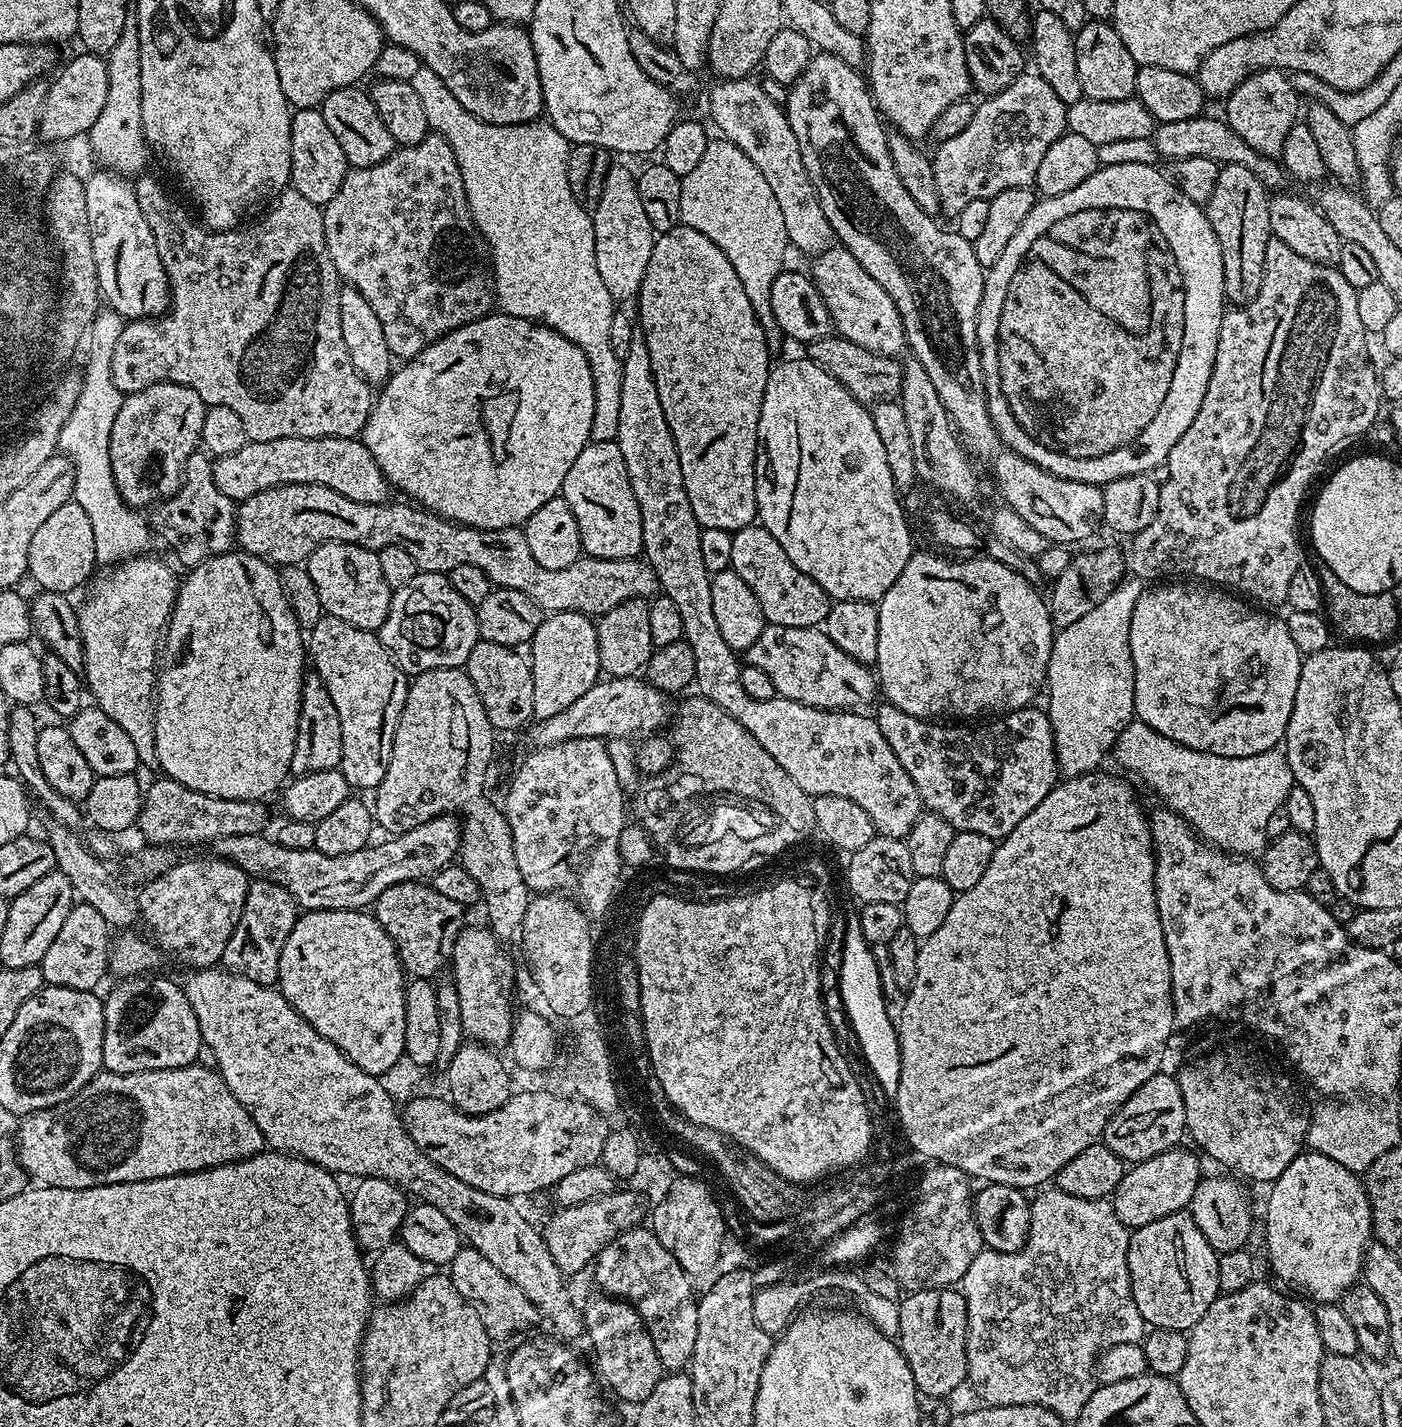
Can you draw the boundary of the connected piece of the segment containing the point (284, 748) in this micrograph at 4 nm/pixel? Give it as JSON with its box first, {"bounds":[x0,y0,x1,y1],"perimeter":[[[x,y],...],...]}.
{"bounds":[156,550,306,801],"perimeter":[[[243,550],[223,552],[195,565],[188,577],[179,581],[172,616],[168,619],[162,644],[162,663],[156,673],[156,759],[164,767],[163,775],[177,780],[190,790],[218,798],[263,801],[276,787],[289,779],[290,758],[294,758],[294,738],[298,734],[298,714],[302,698],[302,682],[306,675],[306,636],[286,602],[280,585],[279,571],[267,560],[252,556]]]}

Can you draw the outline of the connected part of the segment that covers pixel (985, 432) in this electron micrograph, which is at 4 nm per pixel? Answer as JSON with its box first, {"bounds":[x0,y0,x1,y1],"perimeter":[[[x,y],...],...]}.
{"bounds":[786,54,1104,546],"perimeter":[[[816,54],[811,57],[804,73],[787,91],[786,113],[790,127],[794,130],[795,137],[798,138],[798,150],[802,150],[802,162],[806,166],[806,174],[810,174],[810,182],[822,202],[822,210],[830,222],[835,239],[850,254],[854,254],[854,258],[858,258],[862,270],[866,270],[866,274],[870,274],[870,278],[874,278],[874,282],[878,282],[878,286],[882,286],[882,290],[886,290],[886,294],[890,294],[890,298],[894,298],[894,306],[898,306],[898,314],[902,318],[907,347],[910,349],[910,352],[912,348],[911,355],[915,360],[922,362],[922,366],[926,366],[926,374],[930,374],[930,382],[934,382],[934,390],[938,390],[938,398],[942,398],[942,406],[946,406],[948,415],[951,416],[952,423],[962,437],[963,443],[973,453],[976,451],[982,459],[989,460],[992,463],[992,476],[996,479],[996,484],[1000,487],[1001,494],[1004,495],[1003,503],[1007,507],[1014,509],[1018,514],[1018,518],[1023,518],[1025,522],[1030,522],[1030,526],[1034,526],[1034,530],[1038,530],[1038,534],[1045,536],[1049,544],[1080,546],[1076,544],[1090,539],[1096,531],[1101,531],[1104,522],[1104,506],[1102,504],[1102,498],[1104,497],[1103,487],[1098,484],[1087,484],[1086,482],[1074,482],[1066,478],[1058,478],[1054,474],[1042,470],[1042,466],[1038,466],[1034,462],[1022,458],[1016,452],[1011,452],[1009,448],[1005,448],[1001,443],[1000,436],[996,433],[996,423],[992,421],[988,413],[988,398],[984,391],[984,372],[980,368],[980,347],[978,346],[978,338],[976,337],[978,310],[982,302],[982,290],[984,289],[986,270],[980,265],[978,258],[974,254],[973,241],[962,238],[954,230],[948,229],[947,232],[946,229],[939,228],[935,224],[937,221],[933,217],[927,216],[922,210],[922,206],[917,206],[914,198],[910,198],[910,194],[906,194],[906,190],[902,187],[902,182],[898,182],[898,173],[894,171],[894,162],[890,158],[888,132],[882,123],[882,117],[876,103],[872,101],[872,93],[869,89],[867,79],[857,69],[846,65],[845,62],[842,62],[841,58],[832,55]]]}

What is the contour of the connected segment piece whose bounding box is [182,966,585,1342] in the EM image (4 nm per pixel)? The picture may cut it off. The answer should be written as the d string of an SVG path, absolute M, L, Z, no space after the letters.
M220 966L198 968L189 971L187 974L189 975L188 981L183 981L182 987L186 998L190 1002L190 1006L194 1006L194 1018L198 1018L200 1038L203 1047L214 1050L216 1068L222 1079L226 1082L226 1086L230 1086L230 1094L234 1094L234 1098L238 1098L238 1102L242 1102L242 1106L246 1106L250 1118L254 1118L254 1122L258 1125L258 1130L262 1130L264 1143L271 1151L287 1152L290 1156L300 1156L304 1160L309 1160L318 1166L322 1166L325 1170L340 1178L345 1178L344 1176L352 1176L351 1178L377 1176L383 1180L389 1180L392 1184L403 1188L409 1197L415 1198L415 1196L417 1196L417 1201L429 1204L432 1207L437 1207L438 1210L446 1214L450 1222L457 1227L461 1237L466 1241L467 1247L478 1250L479 1254L482 1254L495 1269L500 1270L510 1282L514 1282L515 1286L518 1286L526 1298L530 1298L530 1302L532 1302L540 1312L541 1317L543 1317L545 1321L548 1319L549 1322L552 1323L553 1329L551 1328L551 1331L555 1333L559 1339L565 1342L576 1342L579 1336L581 1339L581 1337L585 1335L584 1318L578 1304L572 1301L572 1296L568 1293L568 1284L564 1281L567 1280L565 1273L561 1272L560 1267L554 1262L554 1258L544 1242L541 1229L539 1227L535 1228L535 1226L520 1213L520 1208L516 1205L519 1203L517 1203L515 1199L499 1196L498 1194L486 1194L482 1190L474 1190L474 1186L466 1186L466 1182L454 1178L454 1174L442 1170L430 1158L426 1158L426 1154L422 1154L422 1150L418 1150L418 1146L414 1146L414 1138L410 1138L410 1134L406 1130L401 1113L398 1111L397 1101L390 1093L382 1088L379 1079L370 1074L366 1074L366 1070L354 1066L354 1062L350 1062L350 1058L346 1058L346 1054L342 1054L342 1050L338 1050L338 1046L334 1046L334 1042L322 1038L322 1034L318 1034L318 1030L314 1030L314 1026L307 1024L307 1022L296 1013L292 1003L280 993L279 987L259 984L258 982L254 982L250 976L239 976Z

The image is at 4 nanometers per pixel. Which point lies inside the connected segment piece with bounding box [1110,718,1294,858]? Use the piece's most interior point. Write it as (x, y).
(1228, 801)

